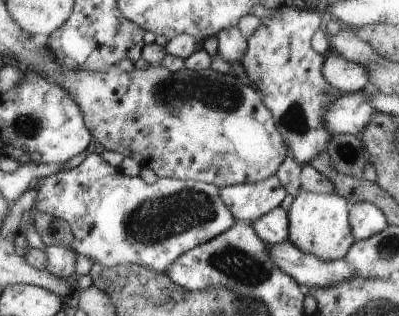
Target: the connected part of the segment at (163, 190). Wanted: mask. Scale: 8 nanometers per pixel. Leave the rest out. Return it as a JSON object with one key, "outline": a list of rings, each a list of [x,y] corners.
{"outline":[[[89,153],[85,160],[77,167],[67,171],[58,171],[52,175],[39,179],[39,190],[35,195],[35,212],[38,215],[51,215],[56,218],[62,219],[69,224],[72,229],[74,242],[72,247],[76,251],[77,255],[90,257],[94,262],[102,263],[104,266],[111,267],[119,264],[139,264],[142,266],[151,267],[160,274],[165,274],[168,267],[171,264],[174,265],[175,260],[188,252],[190,249],[197,247],[199,244],[205,243],[218,235],[221,235],[224,231],[227,231],[233,224],[237,222],[234,215],[229,211],[229,208],[223,203],[221,196],[219,195],[220,188],[205,182],[198,182],[195,180],[178,180],[173,178],[159,178],[155,183],[147,183],[139,176],[129,176],[120,172],[119,168],[111,166],[103,158],[97,154]]]}

